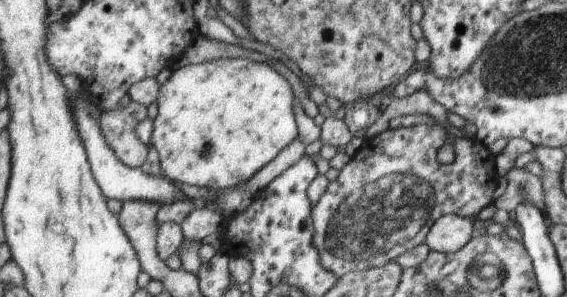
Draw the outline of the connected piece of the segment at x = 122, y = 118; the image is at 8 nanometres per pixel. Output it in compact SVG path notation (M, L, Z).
M136 102L109 112L101 111L100 126L103 138L115 156L129 168L140 168L148 155L146 145L142 145L134 135L136 123L140 123L144 117L146 106Z

